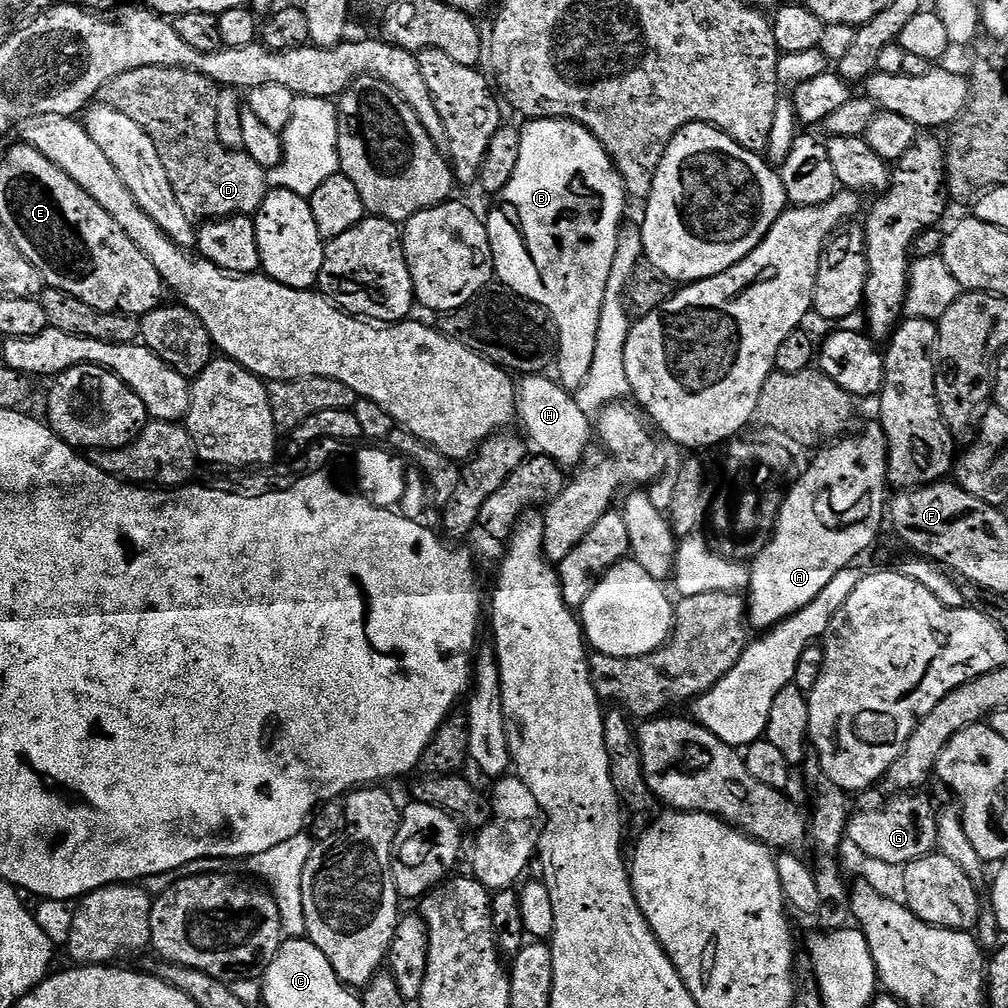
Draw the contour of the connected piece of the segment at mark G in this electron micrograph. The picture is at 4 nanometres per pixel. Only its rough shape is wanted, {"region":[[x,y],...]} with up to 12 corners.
{"region":[[859,793],[847,839],[880,864],[933,855],[924,794]]}

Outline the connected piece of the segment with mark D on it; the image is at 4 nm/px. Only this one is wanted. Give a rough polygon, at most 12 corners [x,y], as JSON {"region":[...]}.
{"region":[[139,68],[153,108],[122,108],[153,135],[193,222],[252,216],[268,173],[216,137],[217,85]]}

